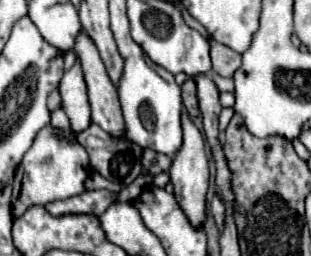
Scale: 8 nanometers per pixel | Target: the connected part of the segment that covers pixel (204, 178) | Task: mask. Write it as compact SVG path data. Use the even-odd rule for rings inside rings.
M186 109L182 111L182 129L184 129L184 141L182 147L176 151L174 159L172 159L172 167L170 167L170 181L174 183L174 195L180 203L180 207L184 209L184 213L188 215L192 225L202 225L206 219L206 189L208 189L208 157L206 157L206 149L204 149L204 137L198 131L198 127L192 123L192 119L188 117Z

